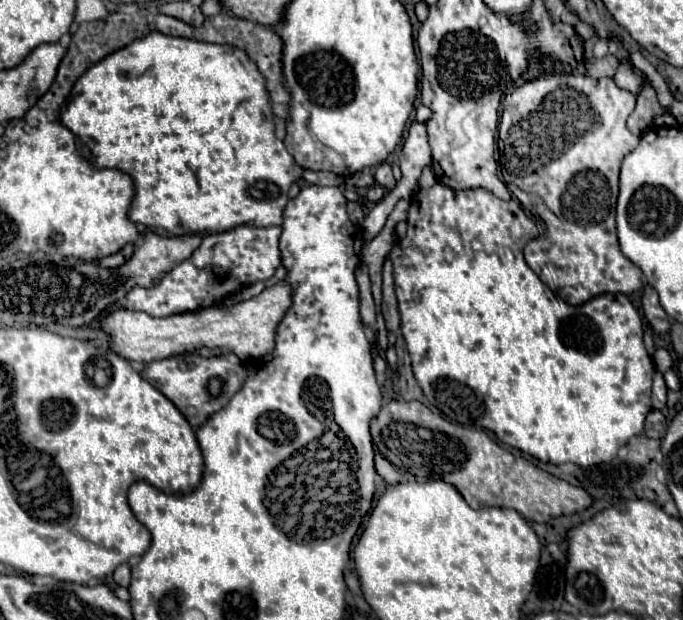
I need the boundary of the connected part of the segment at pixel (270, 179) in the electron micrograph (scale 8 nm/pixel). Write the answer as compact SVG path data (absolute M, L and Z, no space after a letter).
M149 33L147 37L135 39L133 43L109 53L107 57L97 61L93 67L89 67L79 77L79 81L75 83L75 89L71 93L73 93L71 99L67 101L65 109L61 111L61 123L89 147L93 167L97 167L97 169L115 167L133 179L135 195L133 195L131 209L129 209L129 219L133 223L143 223L147 227L159 227L171 235L219 233L219 231L229 231L237 225L255 225L255 227L281 225L283 209L287 205L289 185L301 177L301 167L295 163L291 153L285 149L283 141L279 141L275 137L271 103L269 103L267 89L265 89L265 79L257 71L257 65L247 57L245 51L235 49L231 45L213 45L213 43L193 41L193 39L169 37L163 33Z

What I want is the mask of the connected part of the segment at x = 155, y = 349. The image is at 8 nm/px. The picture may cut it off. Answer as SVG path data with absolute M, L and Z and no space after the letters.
M279 283L271 289L265 289L261 295L241 301L233 307L211 307L197 313L181 313L167 317L153 317L143 311L115 309L101 317L99 329L109 335L109 341L99 345L103 351L113 351L127 361L151 363L157 359L191 353L201 347L219 347L235 353L243 361L261 359L265 353L273 351L273 333L277 321L285 315L285 309L291 305L289 285Z

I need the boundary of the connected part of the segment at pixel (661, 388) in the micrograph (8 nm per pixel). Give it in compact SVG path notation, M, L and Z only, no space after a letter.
M657 373L655 379L653 379L651 399L653 399L653 407L655 407L655 409L663 409L663 407L667 405L667 385L665 385L661 373Z

